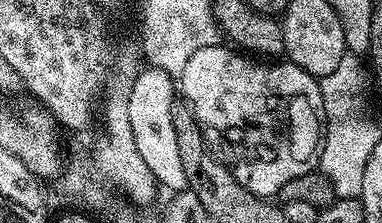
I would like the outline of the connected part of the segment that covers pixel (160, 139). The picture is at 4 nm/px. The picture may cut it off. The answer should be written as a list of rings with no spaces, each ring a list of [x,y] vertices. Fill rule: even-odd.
[[[145,67],[145,70],[133,81],[133,90],[129,93],[129,114],[127,120],[129,129],[135,137],[135,147],[143,163],[147,163],[147,171],[151,171],[154,182],[168,191],[188,190],[187,174],[183,171],[183,163],[179,159],[179,147],[175,143],[175,126],[171,123],[171,103],[175,100],[174,80],[158,69]]]

